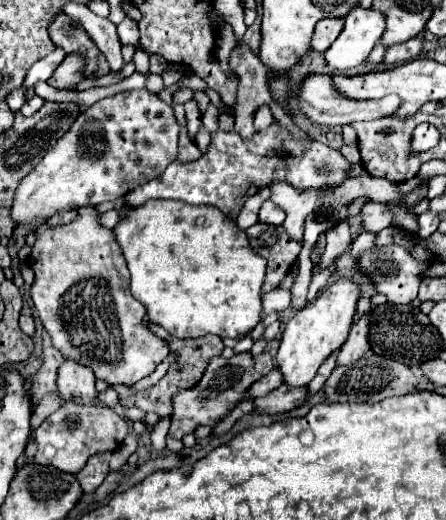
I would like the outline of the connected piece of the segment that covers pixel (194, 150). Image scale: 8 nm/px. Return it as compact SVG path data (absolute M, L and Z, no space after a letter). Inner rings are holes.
M182 127L180 129L180 143L178 143L178 161L180 163L190 163L190 161L196 161L198 157L200 157L198 147L188 139L186 129Z

